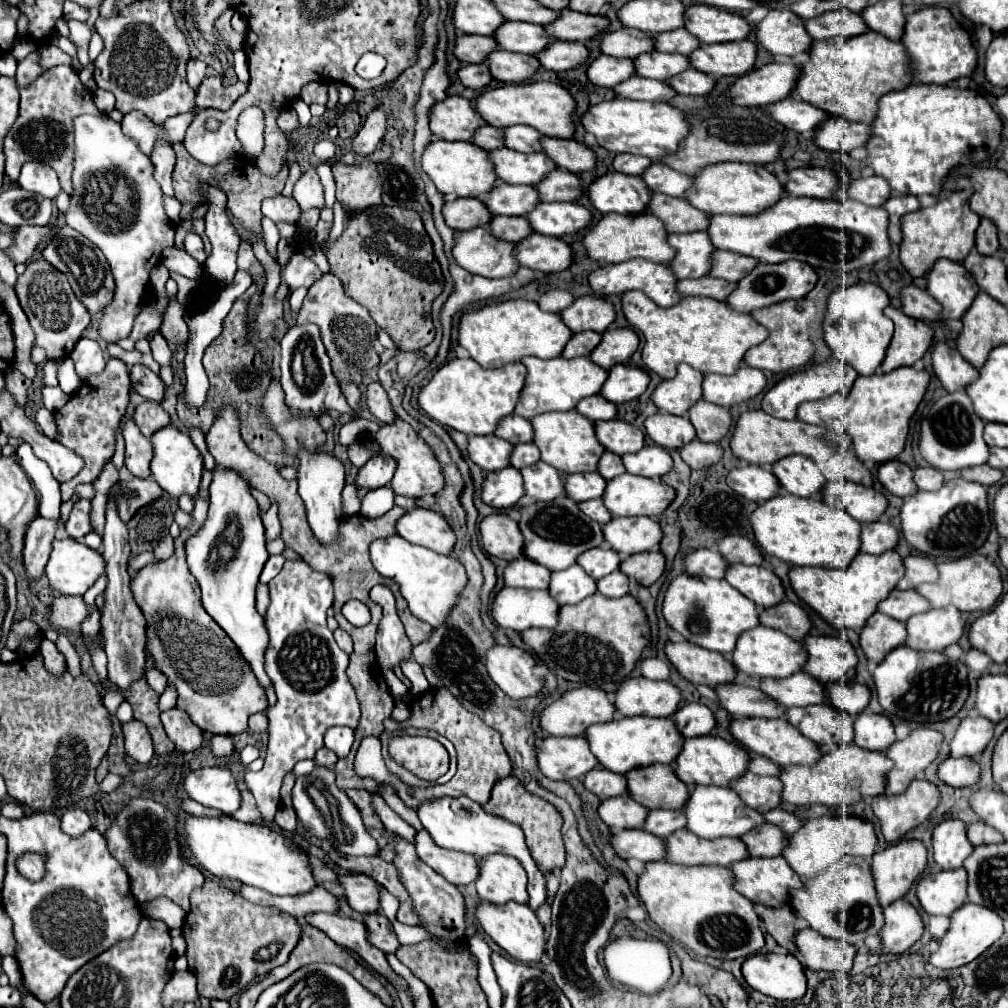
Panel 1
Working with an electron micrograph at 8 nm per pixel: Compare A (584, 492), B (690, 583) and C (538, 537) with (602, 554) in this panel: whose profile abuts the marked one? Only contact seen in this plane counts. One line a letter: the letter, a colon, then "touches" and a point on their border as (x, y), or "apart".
A: apart
B: apart
C: touches (587, 550)

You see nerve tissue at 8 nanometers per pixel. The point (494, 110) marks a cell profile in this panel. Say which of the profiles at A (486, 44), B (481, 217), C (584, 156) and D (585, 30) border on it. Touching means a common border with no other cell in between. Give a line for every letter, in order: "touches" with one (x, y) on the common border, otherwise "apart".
A: apart
B: apart
C: touches (557, 137)
D: apart

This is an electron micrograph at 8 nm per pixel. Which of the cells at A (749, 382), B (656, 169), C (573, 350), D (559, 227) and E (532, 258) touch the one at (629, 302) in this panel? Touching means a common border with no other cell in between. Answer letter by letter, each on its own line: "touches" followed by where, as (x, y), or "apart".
A: touches (723, 374)
B: apart
C: apart
D: apart
E: apart

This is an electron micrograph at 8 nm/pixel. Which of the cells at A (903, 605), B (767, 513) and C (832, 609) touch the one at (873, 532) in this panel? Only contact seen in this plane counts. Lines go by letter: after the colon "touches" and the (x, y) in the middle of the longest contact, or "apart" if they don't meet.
A: apart
B: touches (859, 538)
C: touches (876, 554)

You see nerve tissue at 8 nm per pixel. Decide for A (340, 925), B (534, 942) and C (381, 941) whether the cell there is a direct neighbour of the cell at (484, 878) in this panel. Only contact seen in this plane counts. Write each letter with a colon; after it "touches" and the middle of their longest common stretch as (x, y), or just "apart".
A: apart
B: touches (503, 904)
C: apart

